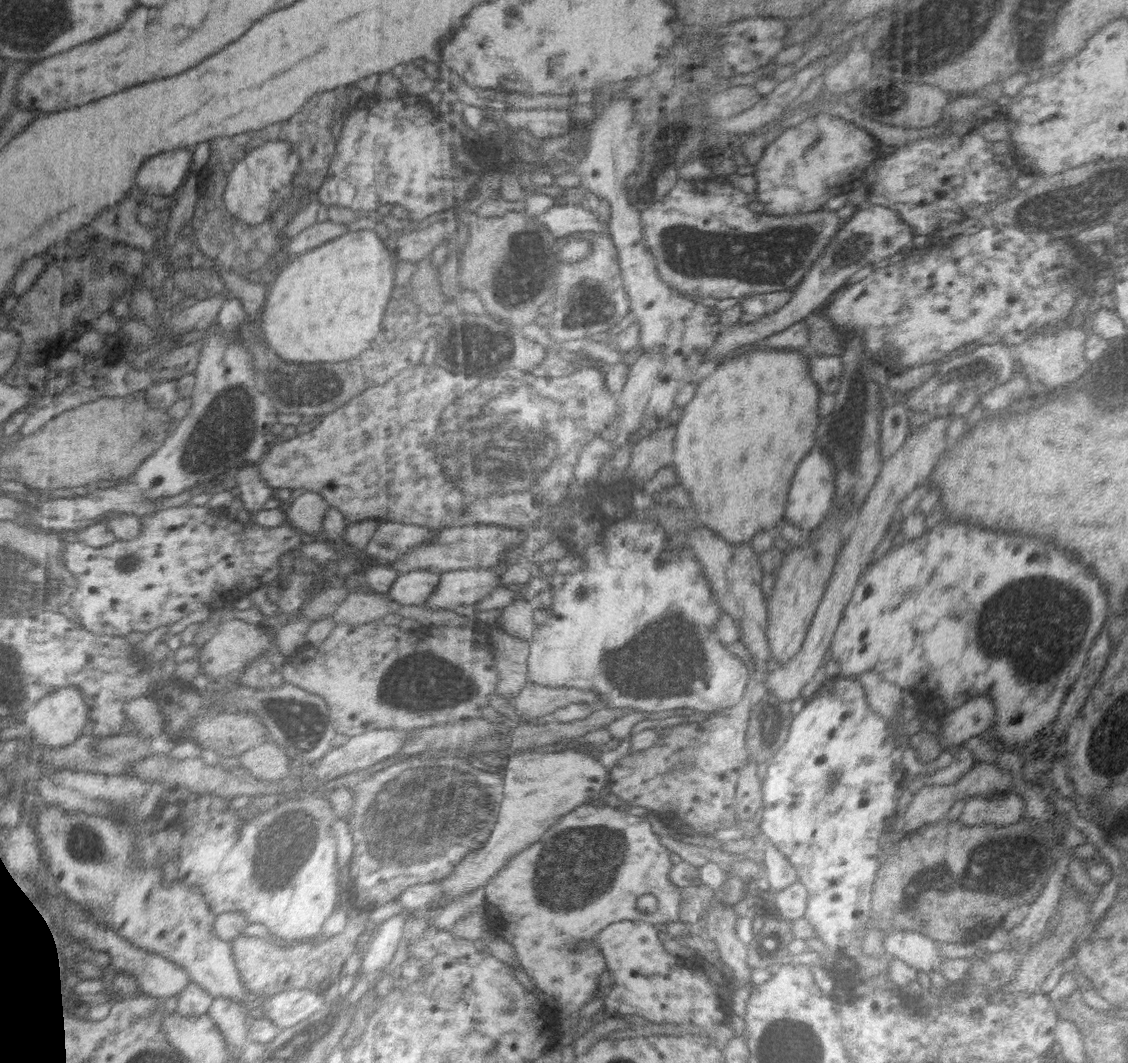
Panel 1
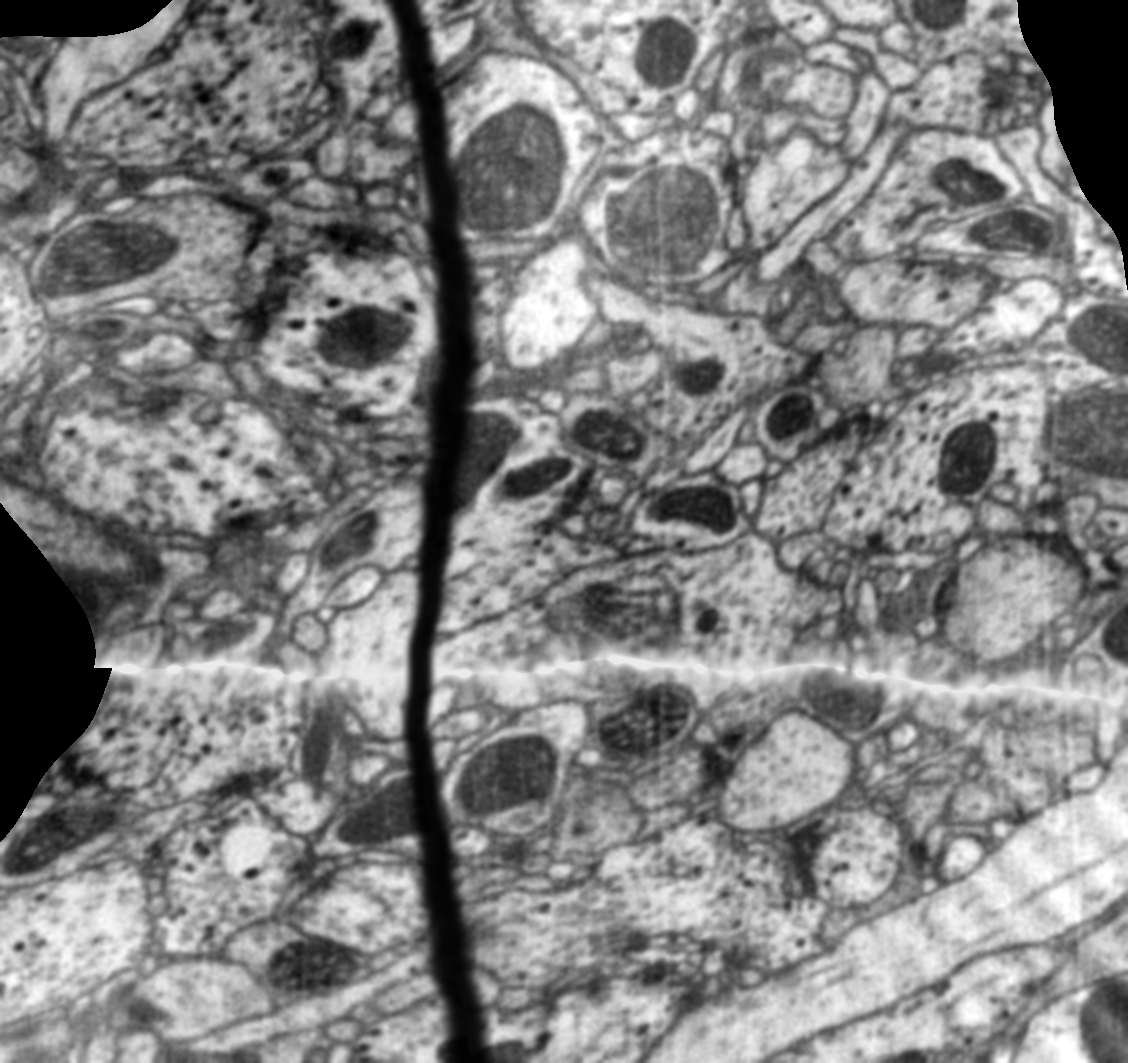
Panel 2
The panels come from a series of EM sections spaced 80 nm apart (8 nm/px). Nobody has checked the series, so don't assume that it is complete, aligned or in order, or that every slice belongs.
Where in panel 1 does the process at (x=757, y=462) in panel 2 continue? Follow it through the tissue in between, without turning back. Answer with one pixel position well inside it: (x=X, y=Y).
(x=410, y=590)

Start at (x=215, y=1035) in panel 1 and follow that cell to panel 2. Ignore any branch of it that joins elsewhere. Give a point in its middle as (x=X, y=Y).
(x=853, y=6)

